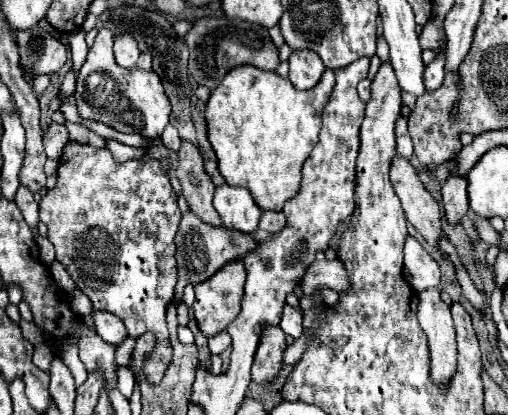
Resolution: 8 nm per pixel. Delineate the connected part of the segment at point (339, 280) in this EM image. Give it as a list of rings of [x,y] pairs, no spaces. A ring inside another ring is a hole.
[[[314,260],[308,266],[308,272],[304,272],[304,280],[300,280],[300,288],[306,296],[310,296],[312,290],[320,284],[324,284],[336,292],[346,290],[350,280],[348,280],[348,274],[344,270],[344,264],[340,264],[340,260],[332,260],[332,262]]]

